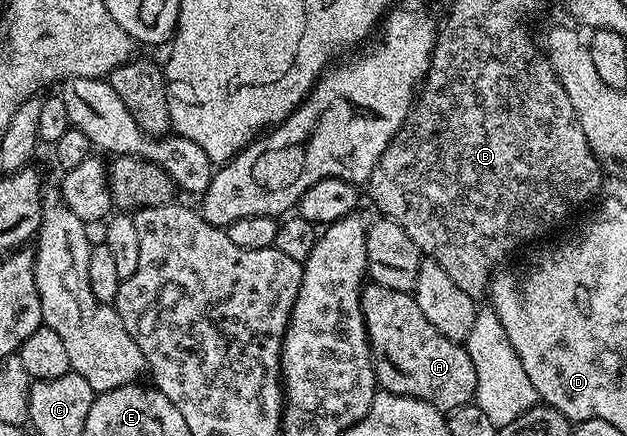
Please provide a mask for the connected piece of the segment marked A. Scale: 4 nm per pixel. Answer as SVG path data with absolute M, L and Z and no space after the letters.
M368 284L365 285L363 294L360 295L358 310L362 315L363 333L367 334L368 342L372 346L376 381L383 393L417 398L441 412L458 410L475 399L478 376L474 370L474 360L470 360L468 355L467 345L442 336L442 332L438 332L438 328L434 328L434 324L426 320L422 308L418 308L416 299L411 293Z

